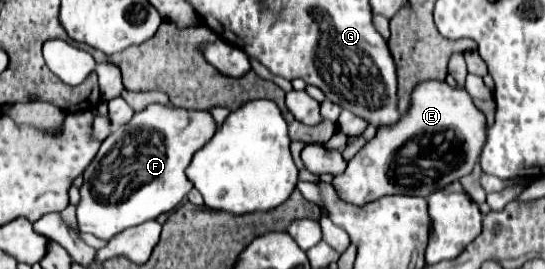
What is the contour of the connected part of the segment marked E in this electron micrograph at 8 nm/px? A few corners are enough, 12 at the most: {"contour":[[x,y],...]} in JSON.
{"contour":[[425,80],[333,184],[429,196],[487,142],[465,86]]}

